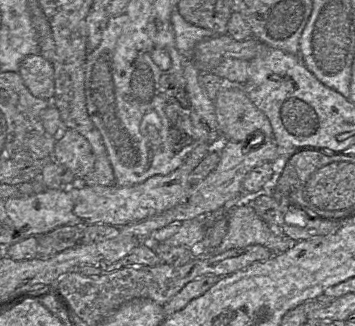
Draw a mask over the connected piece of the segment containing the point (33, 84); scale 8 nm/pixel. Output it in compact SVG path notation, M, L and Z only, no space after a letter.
M41 54L27 56L20 64L19 74L33 96L52 103L55 82L54 68L50 60Z

